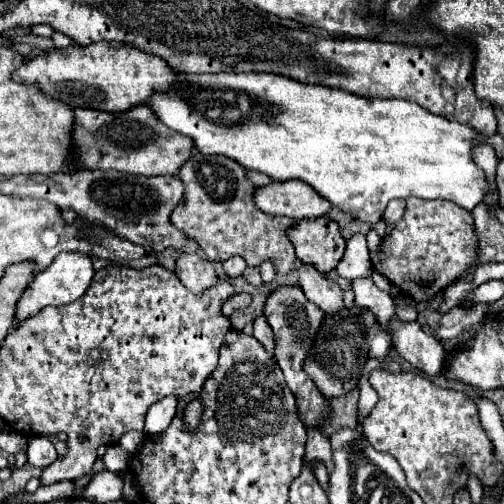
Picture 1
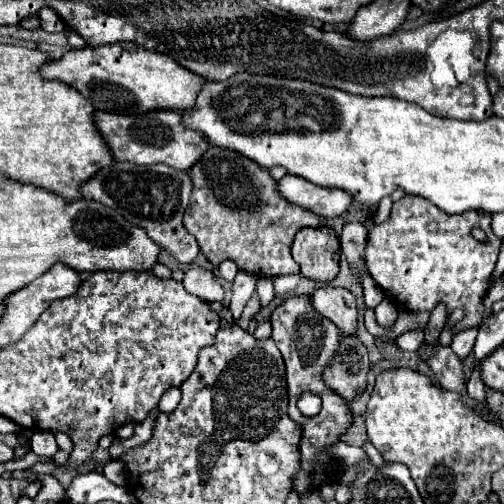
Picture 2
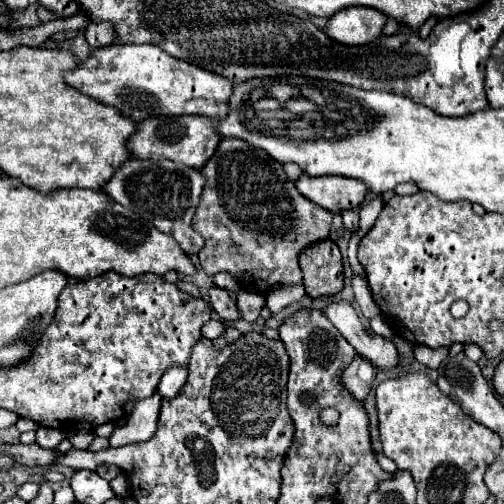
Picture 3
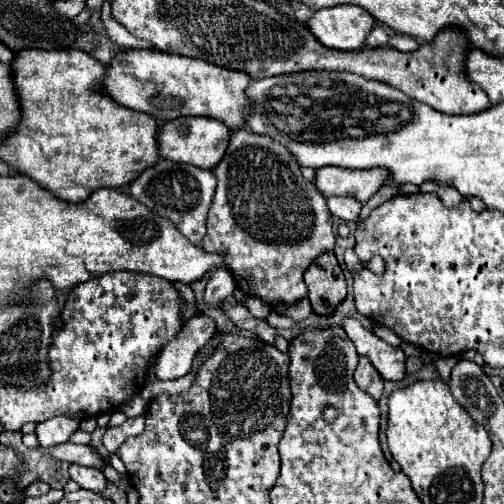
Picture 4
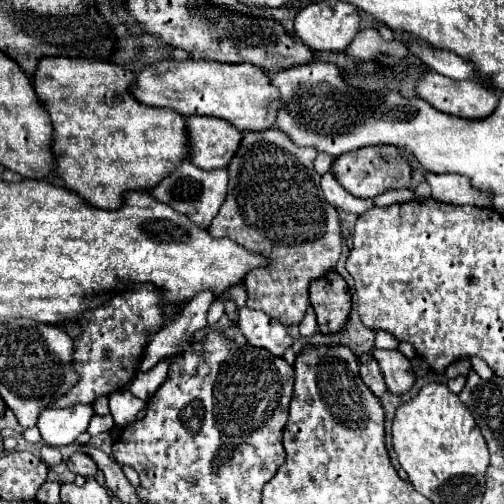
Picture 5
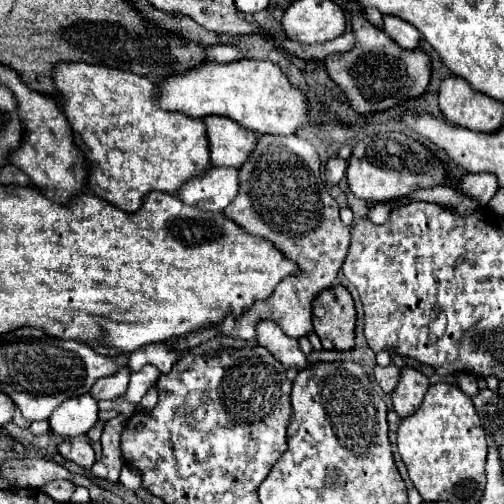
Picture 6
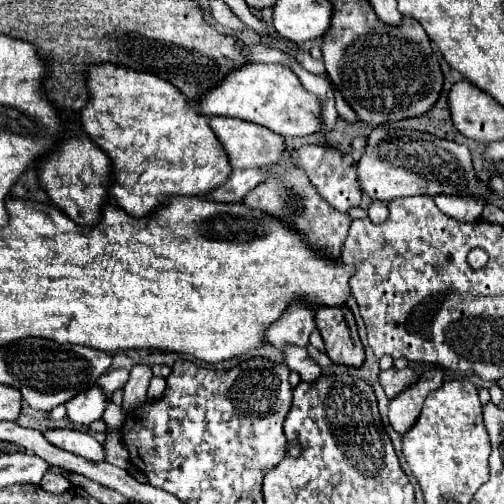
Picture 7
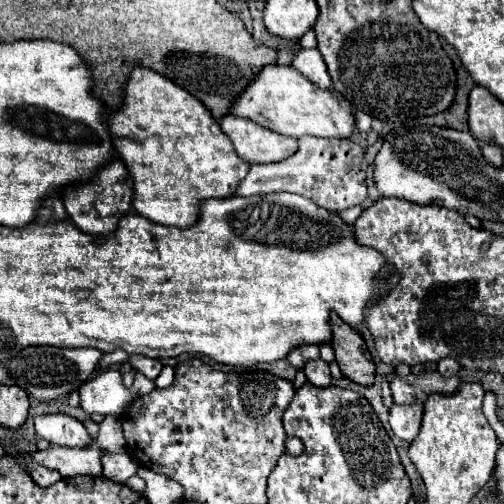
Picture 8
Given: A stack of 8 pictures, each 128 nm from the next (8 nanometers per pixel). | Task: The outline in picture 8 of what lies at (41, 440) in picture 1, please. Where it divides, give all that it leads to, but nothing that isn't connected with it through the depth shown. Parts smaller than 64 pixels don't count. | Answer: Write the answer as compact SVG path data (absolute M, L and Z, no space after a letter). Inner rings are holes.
M104 370L96 378L88 380L80 390L80 408L92 414L114 414L120 416L132 404L132 396L128 388L122 384L122 376L118 370Z

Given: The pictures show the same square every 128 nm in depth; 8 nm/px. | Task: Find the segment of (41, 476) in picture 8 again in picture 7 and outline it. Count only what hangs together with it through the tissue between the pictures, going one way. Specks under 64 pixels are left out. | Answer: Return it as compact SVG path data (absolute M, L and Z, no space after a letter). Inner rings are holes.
M46 472L40 486L46 490L46 492L52 492L52 494L60 494L60 492L66 492L70 486L68 486L68 480L64 480L60 474L50 474Z

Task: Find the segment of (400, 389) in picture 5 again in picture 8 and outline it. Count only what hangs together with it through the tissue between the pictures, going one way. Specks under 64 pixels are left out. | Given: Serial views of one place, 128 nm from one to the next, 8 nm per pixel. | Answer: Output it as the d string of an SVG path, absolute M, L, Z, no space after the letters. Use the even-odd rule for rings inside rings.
M448 358L448 360L440 360L440 362L438 362L438 374L444 376L444 378L454 376L458 370L460 370L460 364L458 364L456 360L452 360L452 358ZM394 404L390 408L392 432L406 442L412 442L416 438L420 430L420 420L422 420L422 404Z

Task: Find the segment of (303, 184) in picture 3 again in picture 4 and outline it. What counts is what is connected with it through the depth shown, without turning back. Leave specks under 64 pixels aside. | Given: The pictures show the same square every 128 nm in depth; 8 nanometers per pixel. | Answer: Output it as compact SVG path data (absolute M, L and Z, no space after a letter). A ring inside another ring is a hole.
M318 168L314 186L322 192L324 198L350 196L364 204L386 180L388 172L384 172L384 168L372 168L368 172L352 172L344 168Z

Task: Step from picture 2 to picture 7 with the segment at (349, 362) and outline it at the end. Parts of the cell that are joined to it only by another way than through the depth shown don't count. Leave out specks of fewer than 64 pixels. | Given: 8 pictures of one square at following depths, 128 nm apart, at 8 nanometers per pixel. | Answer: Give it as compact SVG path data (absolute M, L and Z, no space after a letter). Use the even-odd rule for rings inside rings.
M390 368L390 370L380 372L380 384L382 384L388 398L394 398L396 394L406 390L416 380L418 380L418 376L416 376L416 372L412 368L404 368L404 370Z

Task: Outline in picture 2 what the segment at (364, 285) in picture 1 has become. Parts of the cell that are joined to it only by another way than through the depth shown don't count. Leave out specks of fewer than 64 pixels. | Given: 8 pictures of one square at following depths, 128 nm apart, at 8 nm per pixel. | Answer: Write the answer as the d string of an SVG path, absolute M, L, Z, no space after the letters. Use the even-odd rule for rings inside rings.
M382 300L378 306L376 306L376 322L382 326L382 328L388 328L392 330L394 324L396 324L396 318L398 318L398 312L396 312L396 306L388 300ZM422 329L408 330L401 336L398 336L398 338L394 338L394 342L402 350L416 352L416 348L420 348L424 342L424 331Z

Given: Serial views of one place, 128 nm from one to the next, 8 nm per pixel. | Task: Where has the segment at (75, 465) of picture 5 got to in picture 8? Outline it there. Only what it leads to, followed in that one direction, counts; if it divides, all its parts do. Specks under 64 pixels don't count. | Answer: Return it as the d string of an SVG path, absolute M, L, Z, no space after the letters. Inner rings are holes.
M48 414L48 416L38 416L34 424L36 424L36 434L48 440L52 446L86 448L88 444L92 444L92 436L76 418L64 414ZM104 452L104 456L100 456L102 462L102 476L106 480L111 480L116 483L124 484L130 476L136 474L138 464L124 452L124 454L112 454L112 452Z

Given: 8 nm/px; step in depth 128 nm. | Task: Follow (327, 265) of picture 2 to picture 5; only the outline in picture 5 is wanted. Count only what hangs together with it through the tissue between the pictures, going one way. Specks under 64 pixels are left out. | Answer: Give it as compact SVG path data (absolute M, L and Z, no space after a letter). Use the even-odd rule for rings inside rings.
M332 270L324 278L312 280L310 304L316 310L320 332L340 332L350 314L350 290L344 278Z

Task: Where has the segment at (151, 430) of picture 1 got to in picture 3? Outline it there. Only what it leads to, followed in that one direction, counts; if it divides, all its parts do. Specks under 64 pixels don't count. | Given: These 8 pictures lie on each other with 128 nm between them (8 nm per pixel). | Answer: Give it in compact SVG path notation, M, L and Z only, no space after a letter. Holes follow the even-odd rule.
M178 364L170 366L158 384L158 394L166 400L172 400L182 390L182 386L186 384L186 376L188 376L186 366L178 366Z

